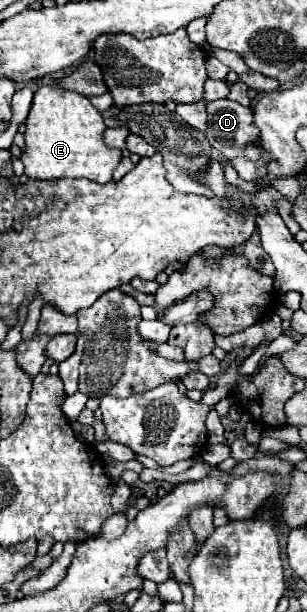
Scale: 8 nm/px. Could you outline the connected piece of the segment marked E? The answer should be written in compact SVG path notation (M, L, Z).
M49 80L37 88L25 126L25 150L21 162L25 164L25 174L29 178L87 178L107 184L121 160L119 148L111 148L103 140L107 126L101 112L87 96L61 88L59 80Z

